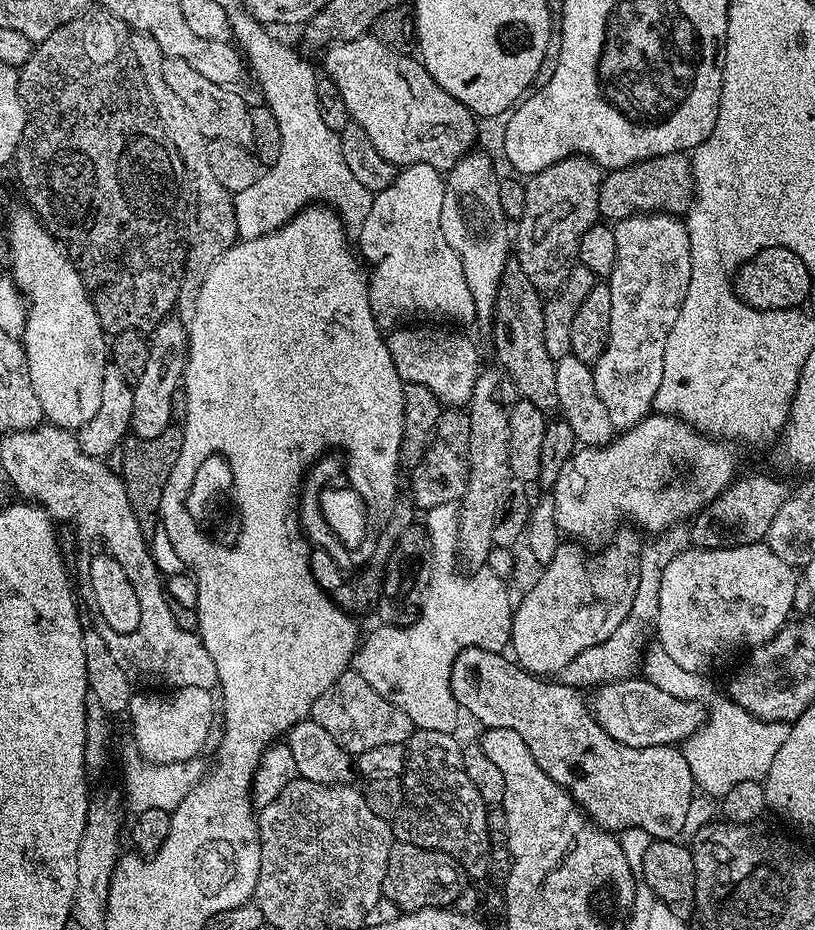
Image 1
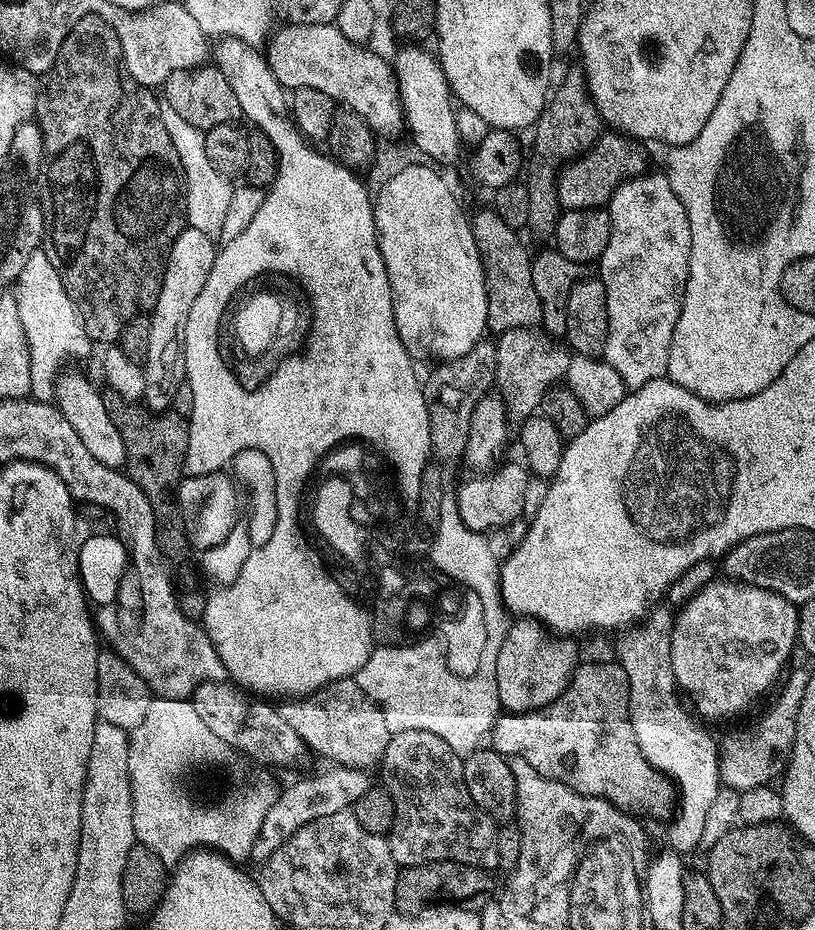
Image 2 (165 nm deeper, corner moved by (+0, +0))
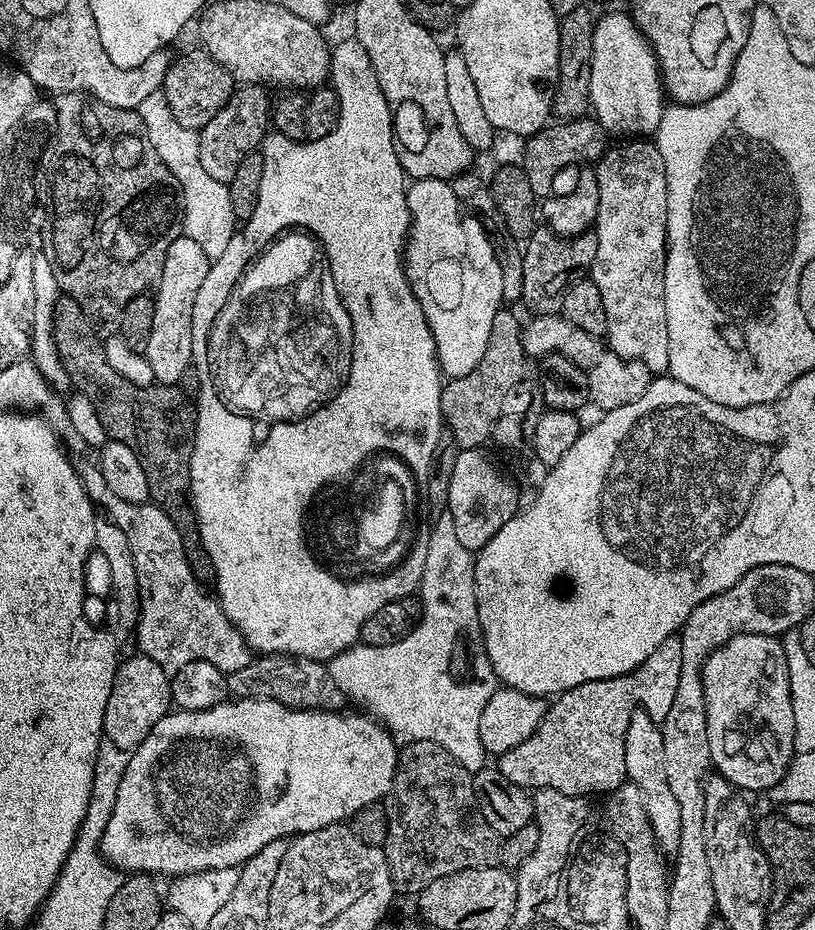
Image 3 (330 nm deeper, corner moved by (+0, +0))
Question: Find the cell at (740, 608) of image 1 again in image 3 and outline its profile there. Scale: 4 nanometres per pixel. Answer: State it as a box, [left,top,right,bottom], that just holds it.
[700,632,798,793]

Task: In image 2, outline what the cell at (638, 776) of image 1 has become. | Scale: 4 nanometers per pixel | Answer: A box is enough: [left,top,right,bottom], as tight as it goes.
[490,660,674,818]

